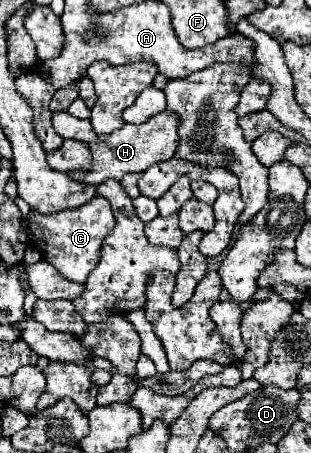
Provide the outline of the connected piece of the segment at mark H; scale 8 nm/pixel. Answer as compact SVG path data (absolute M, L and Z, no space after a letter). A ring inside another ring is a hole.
M53 111L53 127L63 139L79 139L85 141L91 147L91 153L95 157L95 167L91 167L91 175L87 179L79 179L83 183L99 185L105 179L117 179L121 181L123 175L127 173L141 173L153 163L159 163L163 159L169 159L175 155L177 145L179 145L179 115L171 111L163 111L159 115L149 117L141 125L133 123L123 123L121 129L109 133L109 135L97 135L91 129L89 119L77 119L69 115L67 111Z

